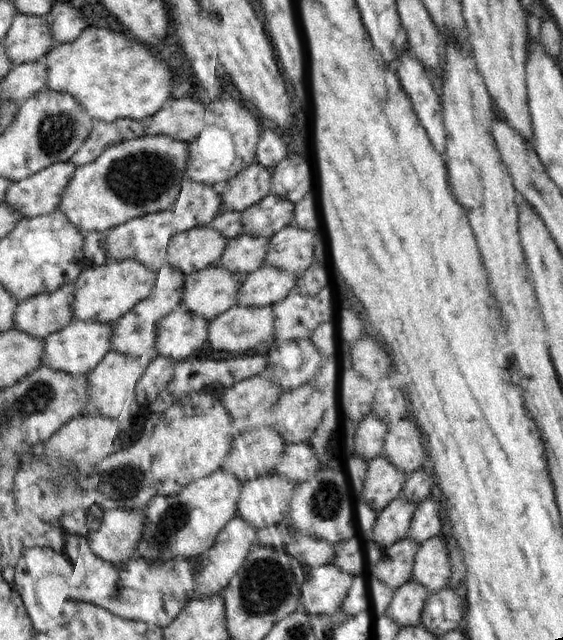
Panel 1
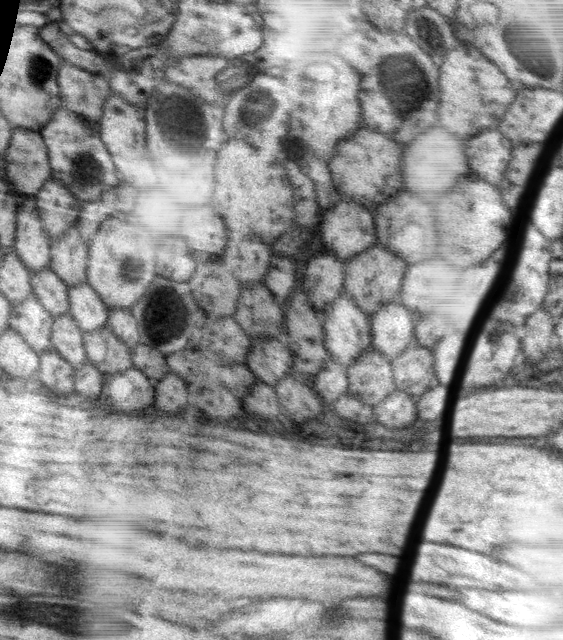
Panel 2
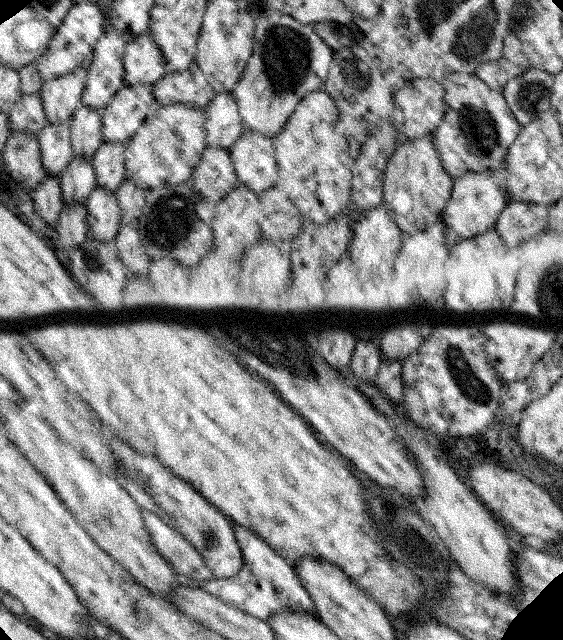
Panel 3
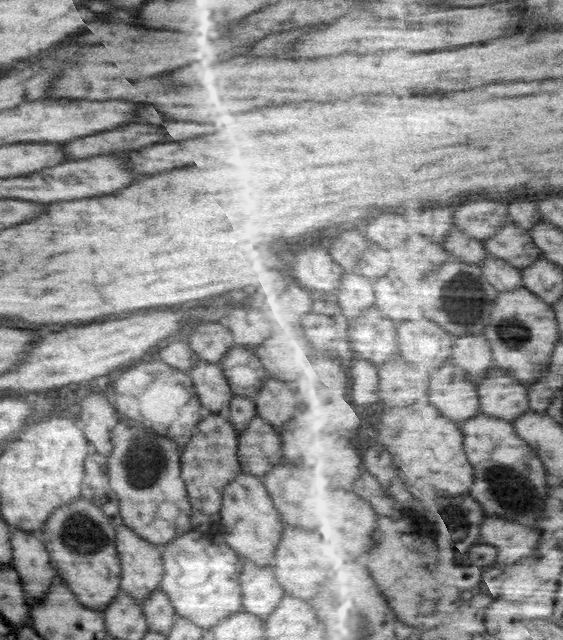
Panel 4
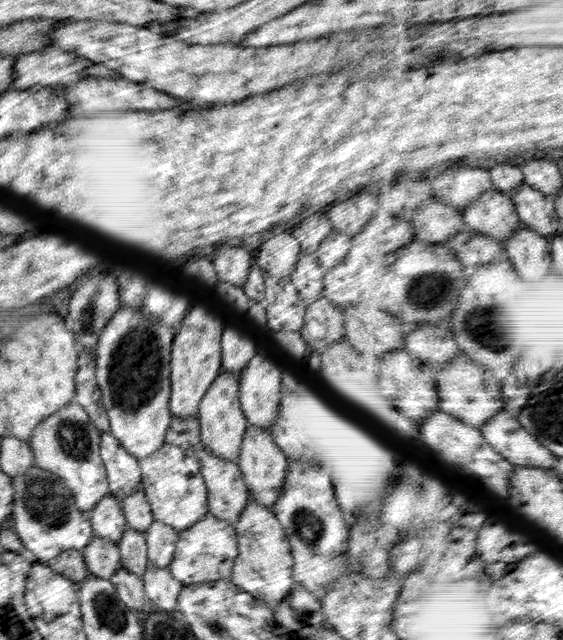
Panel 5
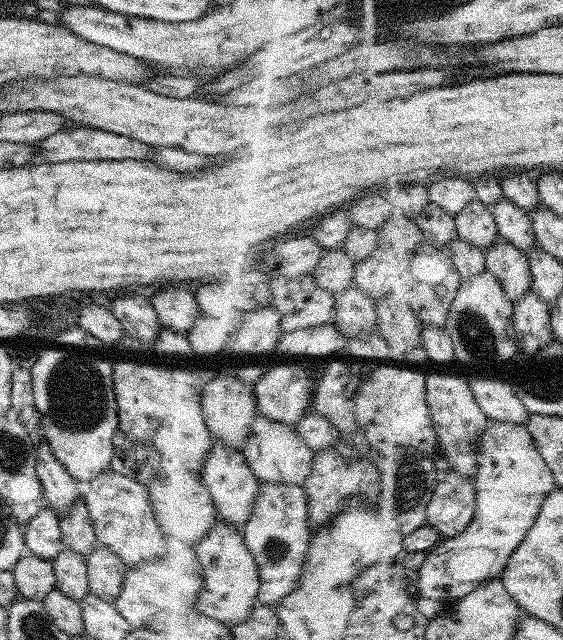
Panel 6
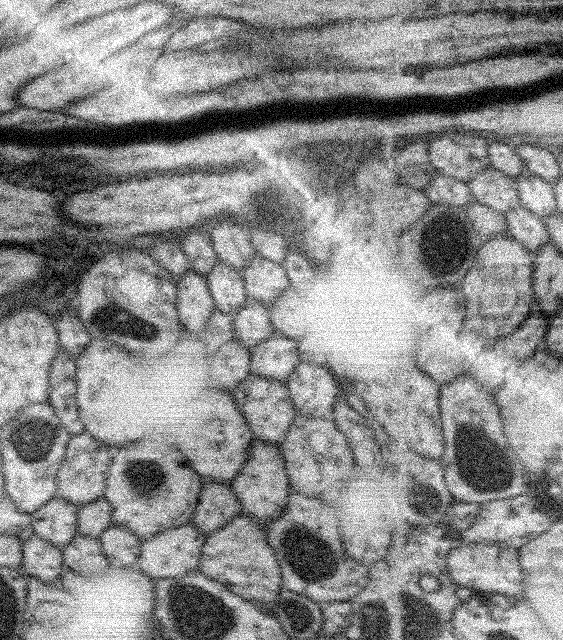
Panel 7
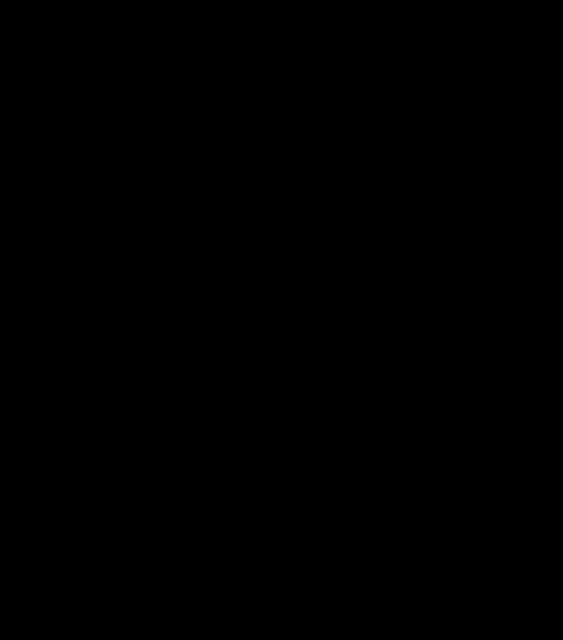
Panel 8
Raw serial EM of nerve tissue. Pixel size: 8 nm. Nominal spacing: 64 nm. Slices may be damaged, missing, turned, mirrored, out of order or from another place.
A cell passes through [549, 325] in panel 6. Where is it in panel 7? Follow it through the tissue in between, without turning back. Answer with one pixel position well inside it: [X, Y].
[554, 274]

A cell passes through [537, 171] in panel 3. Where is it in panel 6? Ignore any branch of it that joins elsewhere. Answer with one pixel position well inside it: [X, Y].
[234, 582]

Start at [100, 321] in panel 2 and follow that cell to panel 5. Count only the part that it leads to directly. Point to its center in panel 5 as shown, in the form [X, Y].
[535, 256]

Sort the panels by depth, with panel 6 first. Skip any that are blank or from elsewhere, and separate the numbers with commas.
6, 5, 1, 4, 2, 7, 3

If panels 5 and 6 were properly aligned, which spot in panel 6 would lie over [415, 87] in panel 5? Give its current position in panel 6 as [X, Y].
[393, 110]

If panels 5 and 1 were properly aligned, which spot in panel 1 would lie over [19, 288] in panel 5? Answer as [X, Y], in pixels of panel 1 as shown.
[198, 43]

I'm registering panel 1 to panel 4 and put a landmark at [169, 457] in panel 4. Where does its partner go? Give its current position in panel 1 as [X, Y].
[149, 201]

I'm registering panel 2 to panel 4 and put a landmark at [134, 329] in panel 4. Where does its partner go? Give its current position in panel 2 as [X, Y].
[468, 423]

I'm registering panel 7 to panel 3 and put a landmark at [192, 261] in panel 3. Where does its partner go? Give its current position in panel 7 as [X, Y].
[404, 246]

